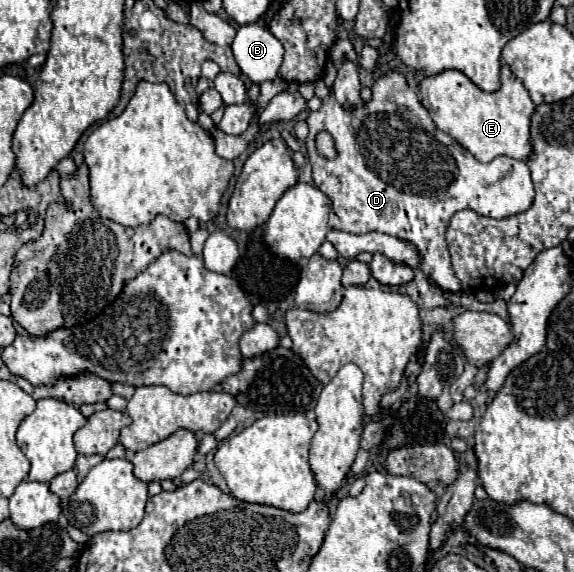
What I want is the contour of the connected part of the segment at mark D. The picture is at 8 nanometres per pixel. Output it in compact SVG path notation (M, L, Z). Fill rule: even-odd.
M390 72L388 76L376 80L376 84L372 86L372 100L356 108L340 106L336 98L330 94L322 100L322 108L318 112L310 112L306 122L310 128L306 146L314 170L314 184L332 200L328 226L352 234L382 232L398 240L410 242L422 258L422 272L446 292L462 290L462 282L454 274L452 258L444 238L444 232L450 224L450 216L454 216L454 212L458 210L470 208L478 214L486 214L490 218L500 220L526 212L532 206L534 186L526 162L508 156L498 156L488 164L478 162L466 148L462 148L456 140L452 142L448 134L440 132L434 126L428 110L420 104L418 94L406 84L406 78L400 72ZM318 132L328 132L334 138L334 146L338 152L336 158L328 160L318 154Z

